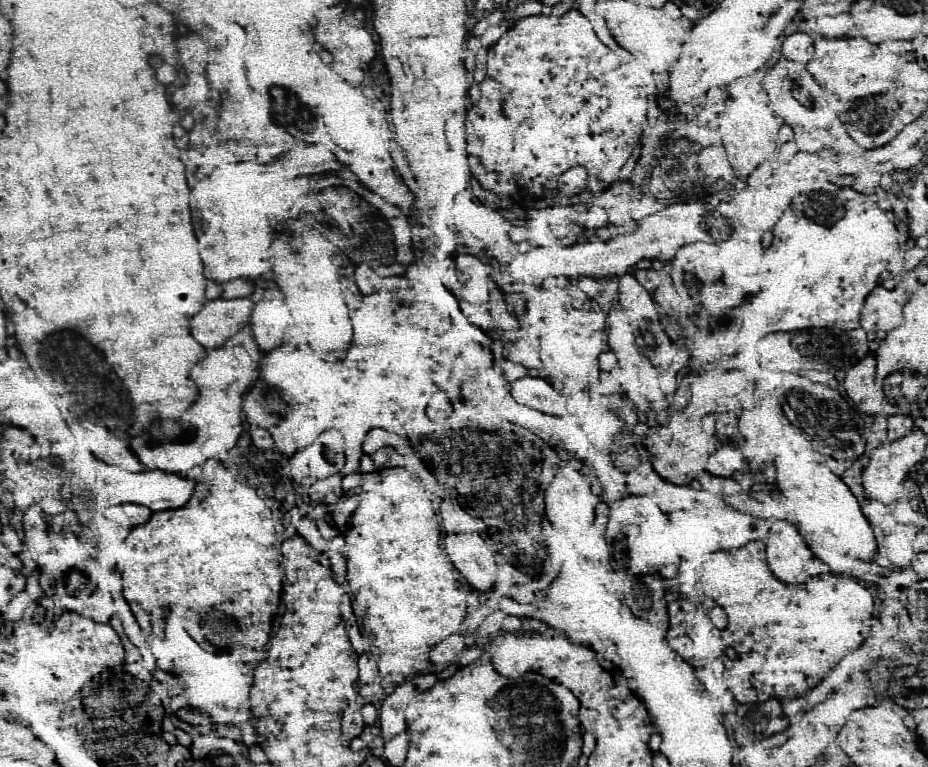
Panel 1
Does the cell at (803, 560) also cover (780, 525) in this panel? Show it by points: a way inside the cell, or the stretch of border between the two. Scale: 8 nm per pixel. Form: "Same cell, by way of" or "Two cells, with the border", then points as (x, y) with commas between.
Same cell, by way of (786, 531)

